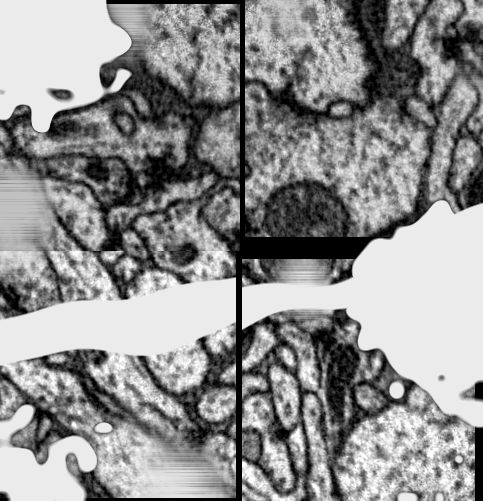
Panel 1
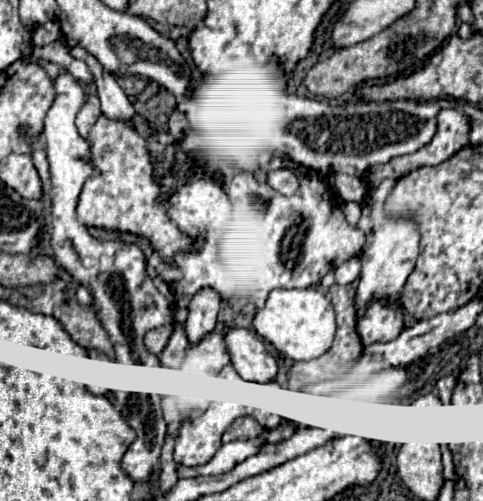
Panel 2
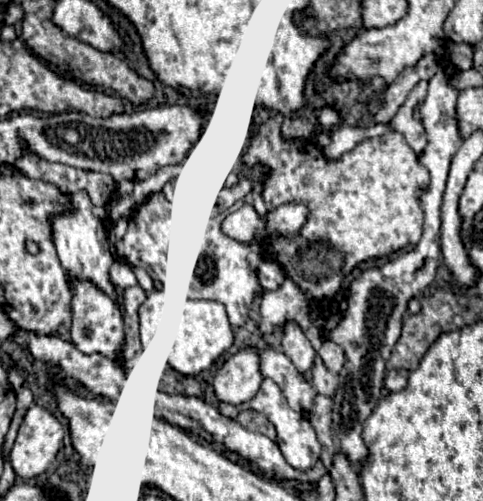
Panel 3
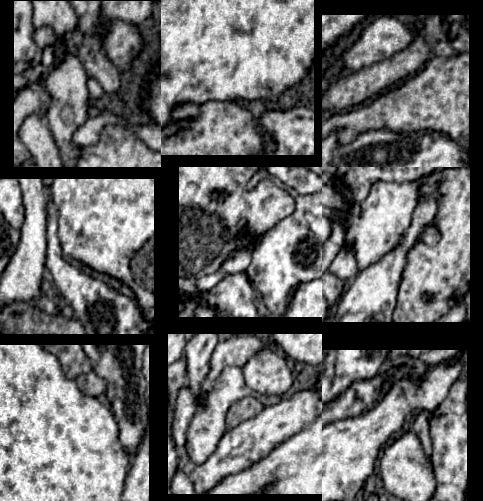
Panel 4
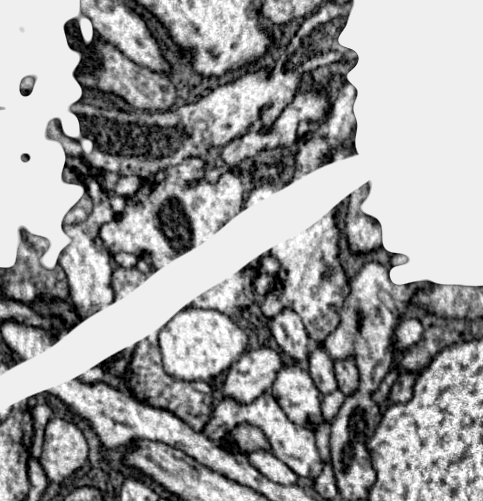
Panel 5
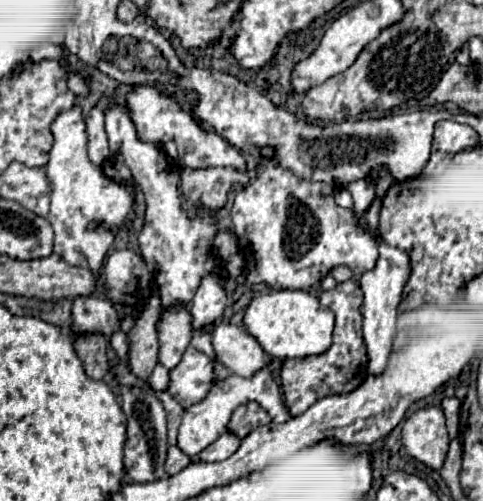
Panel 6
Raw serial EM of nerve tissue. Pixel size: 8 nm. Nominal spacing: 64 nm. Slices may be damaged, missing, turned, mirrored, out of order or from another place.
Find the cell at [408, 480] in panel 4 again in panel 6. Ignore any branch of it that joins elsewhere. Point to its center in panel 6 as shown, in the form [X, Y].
[424, 439]

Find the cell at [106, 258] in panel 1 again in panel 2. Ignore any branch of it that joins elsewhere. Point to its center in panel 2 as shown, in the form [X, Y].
[347, 274]

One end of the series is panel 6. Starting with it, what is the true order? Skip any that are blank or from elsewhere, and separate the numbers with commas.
6, 5, 2, 3, 4, 1

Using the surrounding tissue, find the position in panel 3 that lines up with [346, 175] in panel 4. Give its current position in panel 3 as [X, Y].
[108, 182]

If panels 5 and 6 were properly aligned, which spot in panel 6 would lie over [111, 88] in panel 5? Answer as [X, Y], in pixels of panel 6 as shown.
[365, 98]

